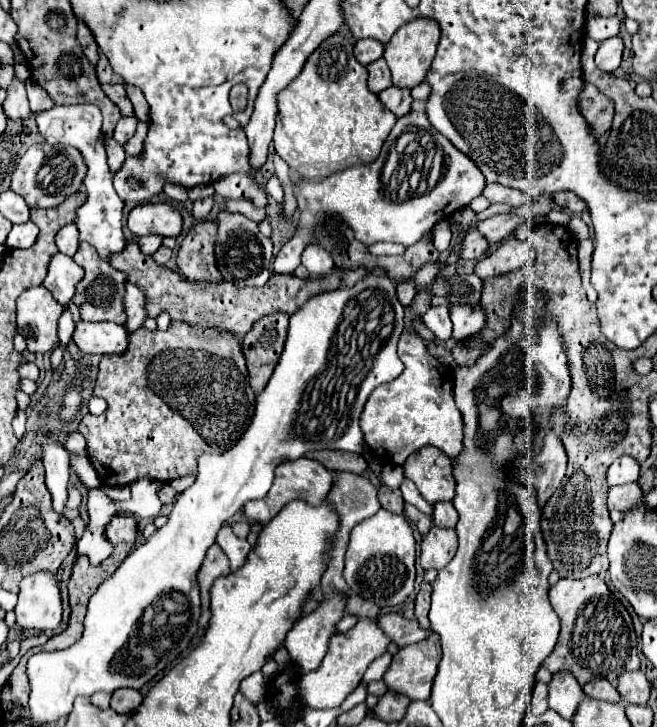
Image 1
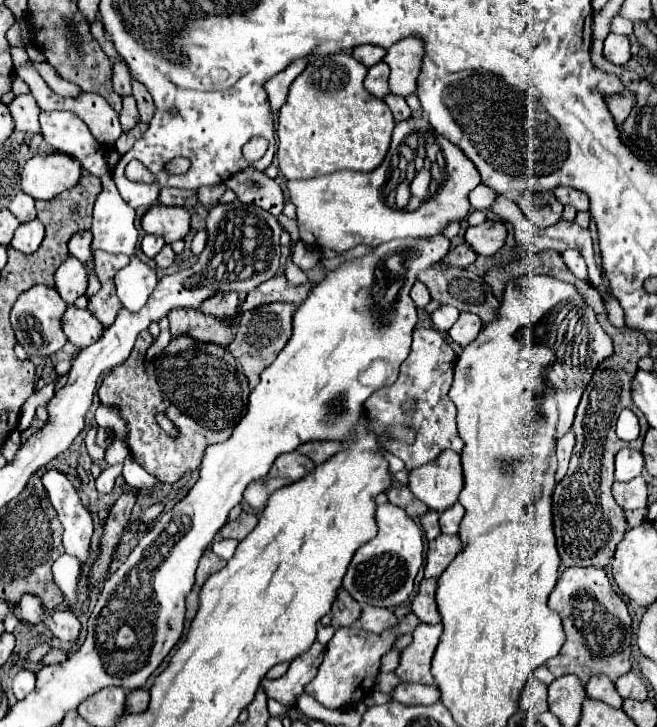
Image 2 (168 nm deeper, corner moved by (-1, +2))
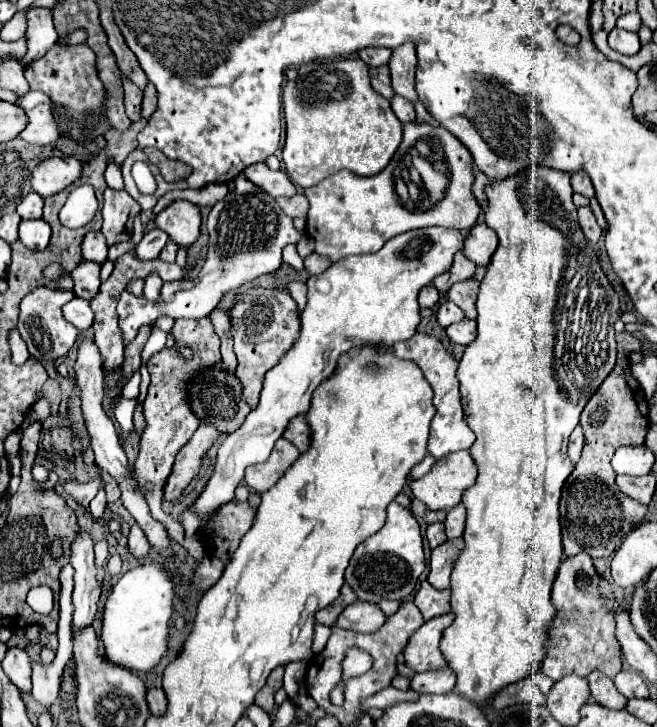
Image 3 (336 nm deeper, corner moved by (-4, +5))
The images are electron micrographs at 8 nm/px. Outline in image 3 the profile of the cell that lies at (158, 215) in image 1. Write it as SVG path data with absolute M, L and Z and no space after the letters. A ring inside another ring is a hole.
M174 201L156 217L156 227L166 231L176 245L188 249L200 235L200 207L190 201Z

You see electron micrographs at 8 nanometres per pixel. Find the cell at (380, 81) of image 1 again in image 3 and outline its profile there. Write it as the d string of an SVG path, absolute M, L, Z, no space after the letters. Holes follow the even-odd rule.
M382 65L382 67L370 67L370 85L384 99L392 99L394 97L394 91L390 87L390 71L388 71L386 65Z

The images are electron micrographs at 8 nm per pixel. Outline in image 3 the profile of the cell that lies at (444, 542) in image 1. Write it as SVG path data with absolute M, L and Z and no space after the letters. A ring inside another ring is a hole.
M450 539L442 545L438 545L436 549L432 549L432 557L430 557L430 575L428 575L428 583L442 591L450 587L450 573L452 567L460 555L464 547L462 539Z

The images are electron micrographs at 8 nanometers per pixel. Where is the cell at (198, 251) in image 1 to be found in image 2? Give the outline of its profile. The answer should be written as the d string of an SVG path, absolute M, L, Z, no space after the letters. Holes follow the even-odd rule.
M217 292L201 304L201 310L217 318L231 318L237 314L237 306L239 306L237 292Z

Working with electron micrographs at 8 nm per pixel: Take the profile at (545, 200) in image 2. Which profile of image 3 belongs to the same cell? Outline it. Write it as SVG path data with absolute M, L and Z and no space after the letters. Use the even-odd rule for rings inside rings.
M528 167L528 169L524 169L524 171L516 173L516 175L510 175L510 177L506 177L506 179L494 179L490 185L486 185L484 193L486 193L486 197L488 197L488 205L486 205L486 225L488 225L490 229L494 229L494 231L496 231L496 235L498 235L500 243L498 243L496 253L492 255L492 261L490 261L488 271L486 271L486 277L480 281L480 293L478 293L478 301L476 301L476 307L478 307L478 337L476 337L470 345L466 345L464 355L462 355L460 365L458 365L458 381L460 381L460 395L462 395L464 419L466 419L468 427L470 427L470 429L474 431L474 435L476 435L476 441L472 443L470 453L472 453L472 457L474 457L474 461L476 461L476 465L478 465L480 473L478 473L476 483L474 483L470 489L466 489L466 491L464 491L464 495L462 495L462 505L466 507L466 529L464 529L464 543L466 543L466 547L462 549L462 553L460 553L460 557L458 557L456 565L454 565L454 571L452 571L452 601L450 601L450 603L452 603L452 611L456 613L456 617L454 617L454 623L452 623L452 625L444 631L444 637L442 637L442 641L440 641L440 649L442 649L442 653L444 653L446 661L448 661L448 667L450 667L450 669L454 669L454 673L456 673L456 677L458 677L458 681L456 681L456 691L458 691L460 695L468 697L470 701L474 701L474 703L476 703L478 707L482 707L482 709L486 707L486 701L488 701L494 693L498 693L498 689L502 689L502 687L506 687L506 685L510 685L510 683L514 683L514 681L520 681L520 679L528 677L528 675L532 673L532 669L534 669L534 667L538 667L538 665L542 665L542 661L544 661L544 657L546 657L546 649L544 649L544 643L548 641L546 625L550 625L550 621L554 619L554 613L556 613L556 609L554 609L554 607L552 607L552 603L550 603L550 589L552 589L552 583L554 583L554 577L556 577L556 571L558 571L558 565L560 565L560 557L562 557L562 535L560 535L560 515L558 515L558 503L560 503L562 485L564 485L564 481L568 479L568 475L570 475L570 473L572 473L572 469L574 469L574 465L572 465L572 461L570 461L570 457L568 457L568 453L566 453L566 451L568 451L568 439L570 439L570 433L574 431L574 427L576 427L576 425L578 425L578 421L580 421L580 413L582 413L584 405L586 405L586 403L588 403L588 399L596 393L596 389L602 385L602 381L610 375L610 369L614 369L614 363L616 363L614 323L616 323L616 319L618 319L618 311L620 311L620 301L618 301L618 295L616 295L616 291L612 289L610 281L606 279L606 275L604 275L604 271L602 271L602 267L600 267L600 261L598 261L598 249L586 241L586 237L584 237L584 233L582 233L580 225L578 225L576 207L574 207L574 203L572 203L570 173L556 171L556 169L550 169L550 167ZM556 379L566 379L566 393L562 393L560 383L558 383Z

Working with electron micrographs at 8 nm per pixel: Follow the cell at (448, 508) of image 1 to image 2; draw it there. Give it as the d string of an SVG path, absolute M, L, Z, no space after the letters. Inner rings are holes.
M455 502L451 508L447 508L445 512L441 512L439 524L441 524L441 532L443 534L457 534L459 530L459 522L463 518L463 506L459 502Z

